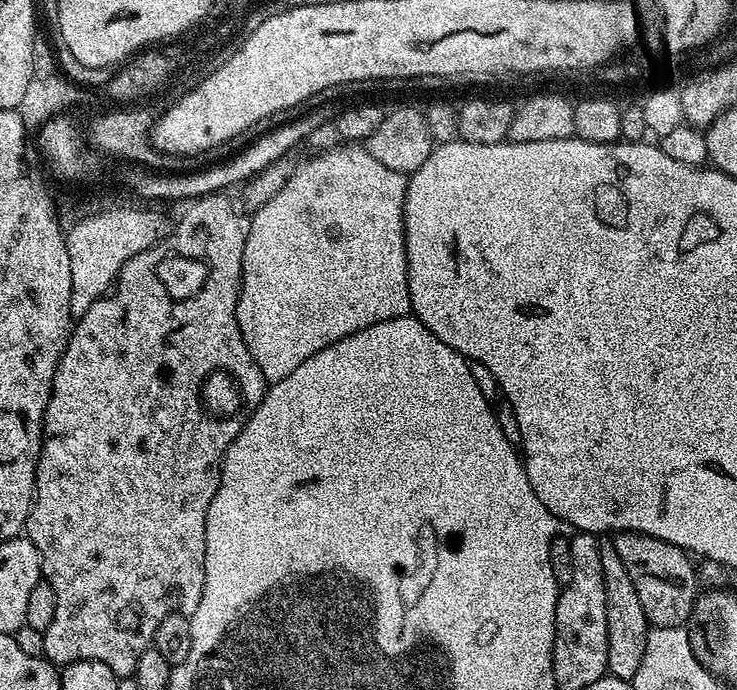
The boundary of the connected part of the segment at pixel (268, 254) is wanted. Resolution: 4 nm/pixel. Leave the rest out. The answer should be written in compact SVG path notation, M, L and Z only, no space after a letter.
M344 142L339 146L341 148L332 148L329 152L318 153L313 160L306 161L301 168L299 165L293 171L292 177L286 182L286 186L282 186L282 190L278 190L278 194L274 194L274 198L270 198L270 202L266 202L261 208L257 208L251 213L252 225L250 226L250 234L246 238L246 250L242 254L242 278L240 279L240 297L236 307L236 317L238 318L238 326L242 330L242 338L250 350L254 362L258 362L258 370L262 370L265 381L268 382L275 382L286 378L286 374L291 374L292 371L298 370L298 366L302 366L302 362L306 362L306 358L318 354L318 350L326 350L326 346L330 346L358 330L366 330L366 326L374 326L378 322L386 322L390 318L409 315L412 310L410 286L408 285L408 259L406 258L406 242L404 241L404 199L408 189L408 176L398 170L390 170L390 166L382 166L382 162L378 162L378 158L374 158L374 154L370 154L367 147L361 146L359 143Z

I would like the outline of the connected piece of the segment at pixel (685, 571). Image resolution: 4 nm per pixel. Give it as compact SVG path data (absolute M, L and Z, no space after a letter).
M617 532L614 543L618 558L622 558L622 566L626 566L626 574L630 574L630 582L634 582L634 590L638 590L638 598L642 602L642 610L646 610L649 625L654 628L679 628L687 625L692 619L692 610L698 595L693 557L670 542L662 542L641 532Z

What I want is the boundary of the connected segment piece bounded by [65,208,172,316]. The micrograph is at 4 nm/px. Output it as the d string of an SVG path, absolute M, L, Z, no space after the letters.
M110 208L82 219L72 228L69 227L65 240L70 257L72 314L79 316L85 313L94 301L107 295L125 262L167 237L171 225L171 218L156 210Z

